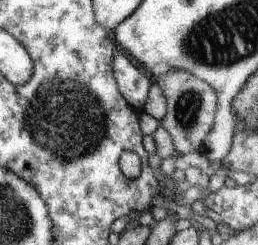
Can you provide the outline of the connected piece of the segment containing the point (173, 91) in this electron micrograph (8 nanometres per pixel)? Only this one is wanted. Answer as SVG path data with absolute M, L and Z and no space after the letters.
M168 70L166 74L156 76L155 79L167 101L168 114L162 120L162 126L172 137L176 154L185 155L202 150L204 140L212 130L218 110L218 96L214 88L208 82L184 70Z

